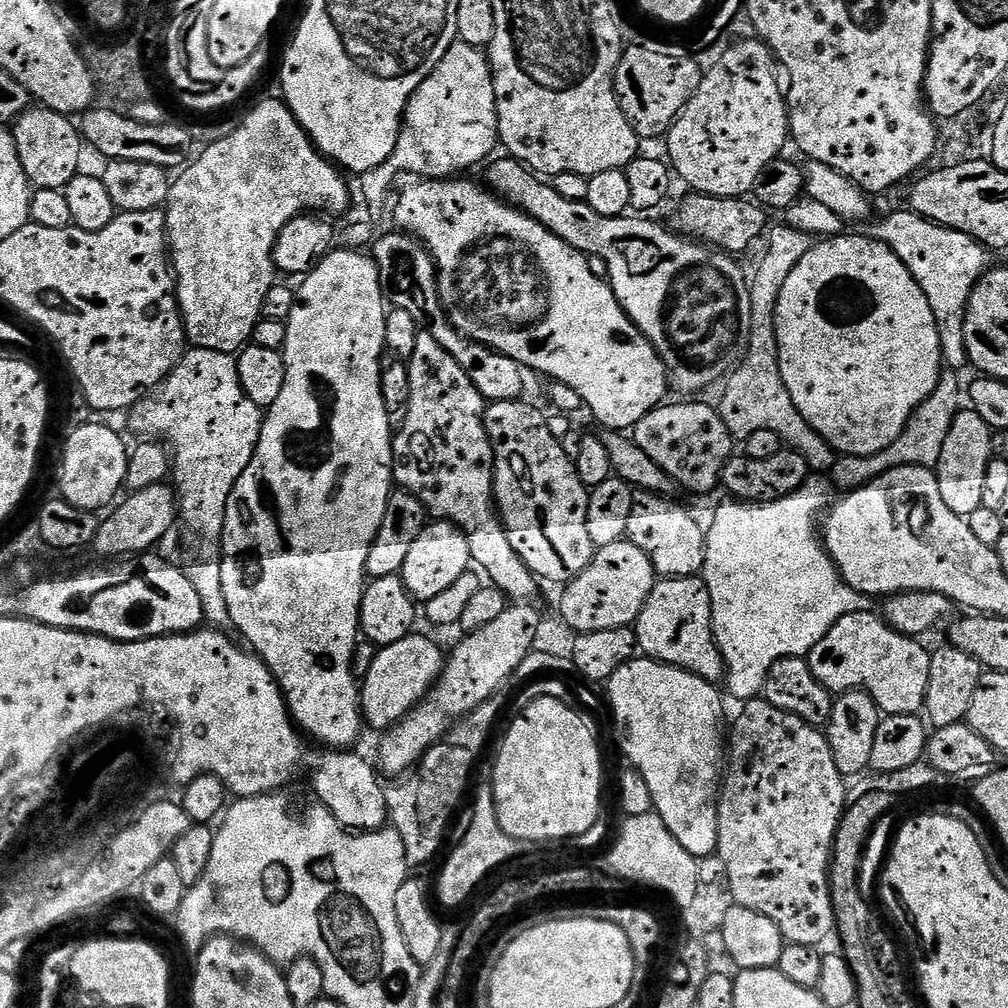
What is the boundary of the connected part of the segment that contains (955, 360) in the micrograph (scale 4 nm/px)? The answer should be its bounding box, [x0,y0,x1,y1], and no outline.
[870,212,989,369]

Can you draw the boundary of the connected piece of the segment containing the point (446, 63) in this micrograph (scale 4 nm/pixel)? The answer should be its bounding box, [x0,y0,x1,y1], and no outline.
[359,43,499,212]

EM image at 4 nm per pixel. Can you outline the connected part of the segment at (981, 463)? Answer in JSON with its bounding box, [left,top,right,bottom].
[934,410,994,518]

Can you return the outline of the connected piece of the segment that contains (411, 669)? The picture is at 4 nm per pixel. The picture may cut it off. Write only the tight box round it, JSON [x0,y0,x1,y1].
[360,634,445,730]

